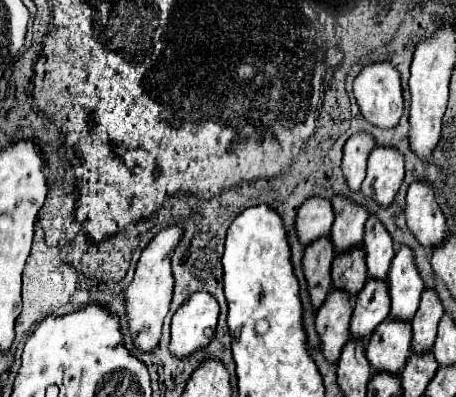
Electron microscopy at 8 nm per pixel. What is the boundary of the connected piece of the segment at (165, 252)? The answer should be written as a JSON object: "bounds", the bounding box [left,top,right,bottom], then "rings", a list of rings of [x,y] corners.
{"bounds":[125,224,183,350],"rings":[[[175,224],[169,226],[165,230],[161,230],[143,250],[139,262],[137,262],[137,270],[135,270],[135,278],[129,284],[129,288],[125,290],[127,294],[127,316],[129,316],[129,326],[131,326],[131,334],[133,334],[133,342],[137,348],[141,350],[153,350],[159,342],[161,336],[161,324],[163,318],[169,312],[171,306],[171,296],[173,296],[173,274],[171,274],[171,254],[175,250],[175,246],[179,244],[179,240],[183,238],[183,224]]]}

